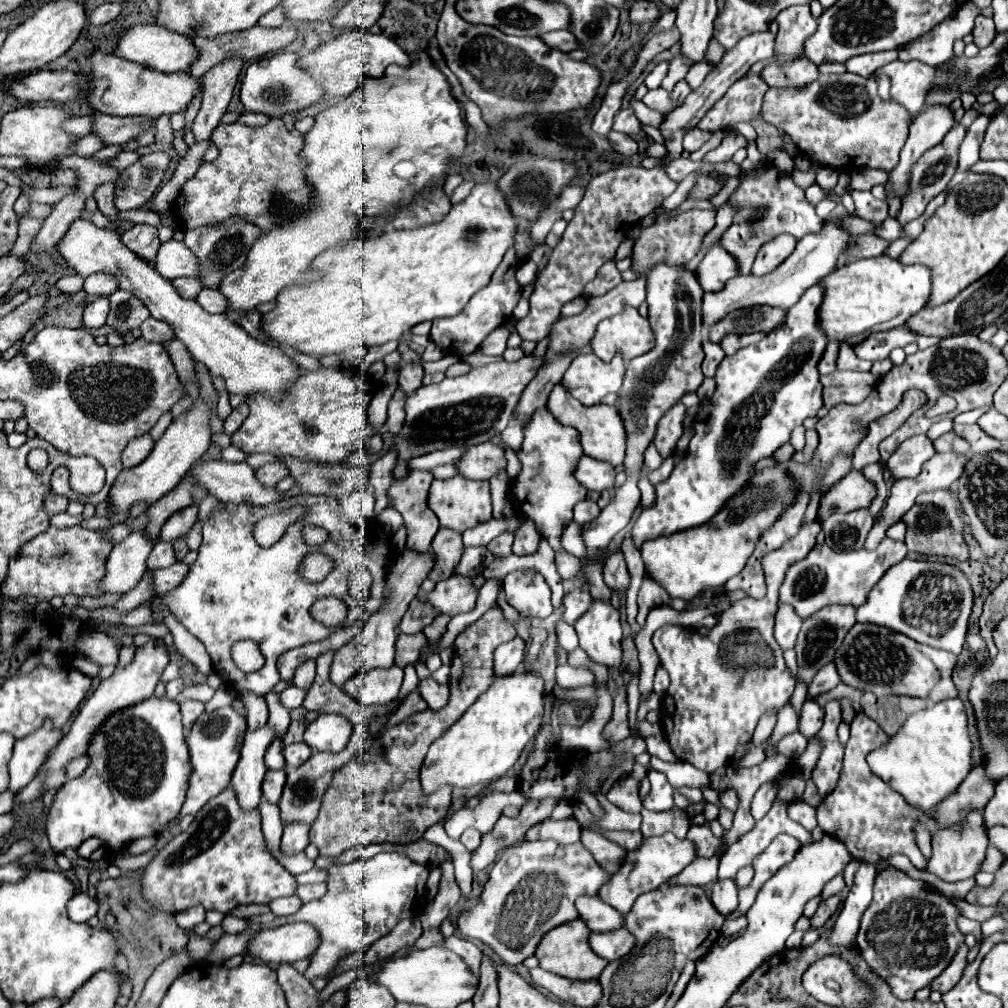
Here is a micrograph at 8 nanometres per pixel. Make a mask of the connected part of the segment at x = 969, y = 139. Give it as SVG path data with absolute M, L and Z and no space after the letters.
M979 115L967 130L967 134L960 147L958 169L949 184L951 191L958 183L969 174L968 169L980 160L979 150L984 138L984 133L989 123L989 117Z

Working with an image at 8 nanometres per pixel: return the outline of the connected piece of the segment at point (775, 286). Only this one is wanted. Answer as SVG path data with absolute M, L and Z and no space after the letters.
M830 219L824 223L822 231L818 235L806 235L798 241L796 249L792 255L776 267L776 271L764 275L764 277L754 277L754 275L738 275L726 283L726 287L718 293L704 293L704 305L702 305L702 315L704 323L714 323L716 319L722 319L726 313L734 309L744 309L752 305L770 305L770 307L780 307L782 311L788 311L792 305L798 303L800 295L816 285L822 277L834 271L836 261L840 253L844 251L848 243L848 233L840 229L838 221Z

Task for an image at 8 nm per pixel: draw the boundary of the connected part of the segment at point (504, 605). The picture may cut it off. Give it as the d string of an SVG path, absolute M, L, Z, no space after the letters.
M502 591L500 593L500 597L498 597L498 601L496 601L496 605L502 609L502 612L504 613L504 616L510 623L514 624L519 618L518 612L511 607L507 602L505 598L505 593Z

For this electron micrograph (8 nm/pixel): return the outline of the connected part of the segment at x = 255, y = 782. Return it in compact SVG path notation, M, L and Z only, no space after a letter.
M268 725L258 731L248 731L240 761L232 775L232 789L236 791L238 803L244 811L254 811L262 799L262 781L264 781L264 751L270 745L274 733Z

